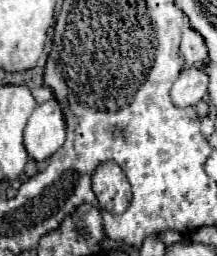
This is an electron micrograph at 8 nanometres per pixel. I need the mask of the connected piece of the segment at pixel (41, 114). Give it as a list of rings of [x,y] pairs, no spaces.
[[[57,100],[39,104],[27,120],[23,146],[33,160],[51,158],[65,142],[65,120]]]

